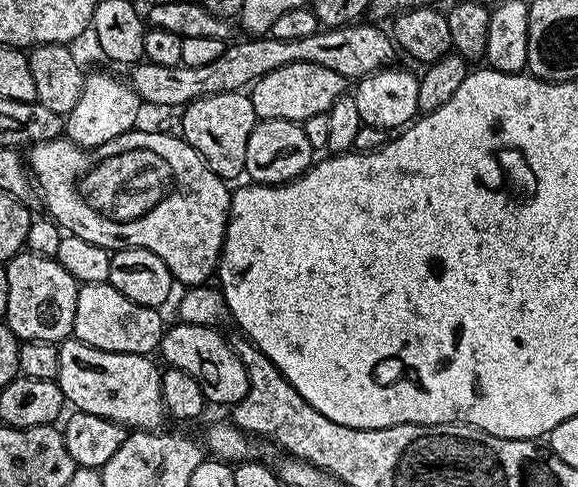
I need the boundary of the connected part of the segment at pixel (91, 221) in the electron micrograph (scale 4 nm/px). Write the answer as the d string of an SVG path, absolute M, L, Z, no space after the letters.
M129 131L119 133L114 139L102 143L96 149L87 151L80 148L74 142L67 139L57 139L47 141L45 145L39 146L40 170L34 173L34 181L40 184L40 189L44 192L44 203L48 207L47 216L55 221L57 225L63 227L71 236L81 237L98 247L109 251L118 249L149 249L154 251L166 263L166 267L172 272L173 278L180 281L184 287L203 286L208 276L215 274L218 269L220 254L224 248L224 232L228 230L228 214L232 208L232 193L227 189L225 178L220 177L208 166L208 162L201 157L194 146L188 144L183 136L171 137L168 133L136 133Z

